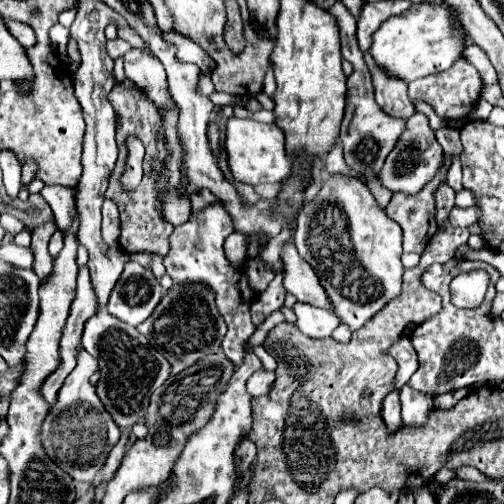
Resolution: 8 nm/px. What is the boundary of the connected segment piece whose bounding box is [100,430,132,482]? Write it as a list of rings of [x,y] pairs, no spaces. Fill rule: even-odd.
[[[124,430],[122,436],[120,436],[120,440],[118,440],[118,444],[112,448],[112,452],[110,452],[110,456],[108,456],[108,460],[106,460],[104,468],[102,468],[102,476],[100,476],[102,482],[112,480],[112,476],[116,474],[116,470],[118,470],[122,458],[124,458],[124,454],[126,454],[126,448],[128,448],[128,442],[130,442],[130,434],[132,434],[132,430]]]

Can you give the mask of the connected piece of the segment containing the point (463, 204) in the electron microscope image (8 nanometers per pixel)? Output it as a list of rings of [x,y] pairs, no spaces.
[[[463,188],[460,192],[456,193],[455,205],[461,208],[468,208],[475,205],[476,199],[470,190]]]

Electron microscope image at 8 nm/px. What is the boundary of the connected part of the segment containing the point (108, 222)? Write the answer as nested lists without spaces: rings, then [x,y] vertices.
[[[106,200],[102,206],[102,238],[108,246],[118,246],[118,236],[120,236],[118,206],[112,200]]]

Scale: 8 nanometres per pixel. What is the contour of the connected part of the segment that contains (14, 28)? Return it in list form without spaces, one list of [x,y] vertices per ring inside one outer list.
[[[6,20],[6,26],[8,26],[8,30],[12,32],[12,36],[14,36],[24,48],[30,48],[30,46],[36,44],[34,30],[32,30],[28,24],[22,24],[22,22],[16,22],[16,20]]]

